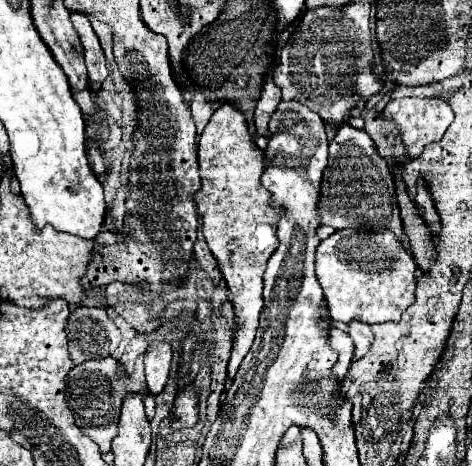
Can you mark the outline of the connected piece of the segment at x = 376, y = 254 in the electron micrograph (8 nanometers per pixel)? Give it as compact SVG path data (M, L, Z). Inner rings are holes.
M340 230L334 232L330 238L322 240L316 252L316 276L324 290L330 316L338 322L352 322L360 320L366 324L376 322L398 322L402 312L414 302L414 290L416 290L416 264L404 244L385 230L383 234L364 234L360 230Z

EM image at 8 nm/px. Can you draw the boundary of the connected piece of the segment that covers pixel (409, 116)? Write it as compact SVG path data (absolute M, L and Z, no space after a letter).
M402 98L402 100L390 102L388 108L384 110L384 116L394 120L396 124L400 124L400 136L402 136L402 140L406 144L408 154L410 154L408 158L416 158L418 154L422 154L424 146L442 140L444 132L448 130L448 126L454 120L452 108L442 98Z

